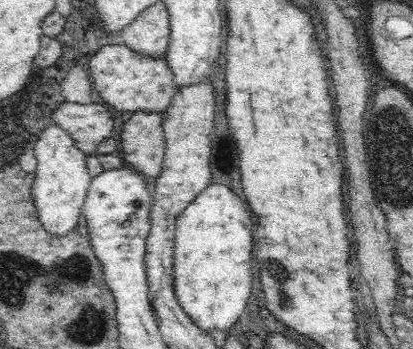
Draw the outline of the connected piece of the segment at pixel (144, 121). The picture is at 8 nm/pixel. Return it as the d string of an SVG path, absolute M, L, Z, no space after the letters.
M134 112L120 133L123 161L147 179L157 178L162 170L165 155L162 116L157 112Z

